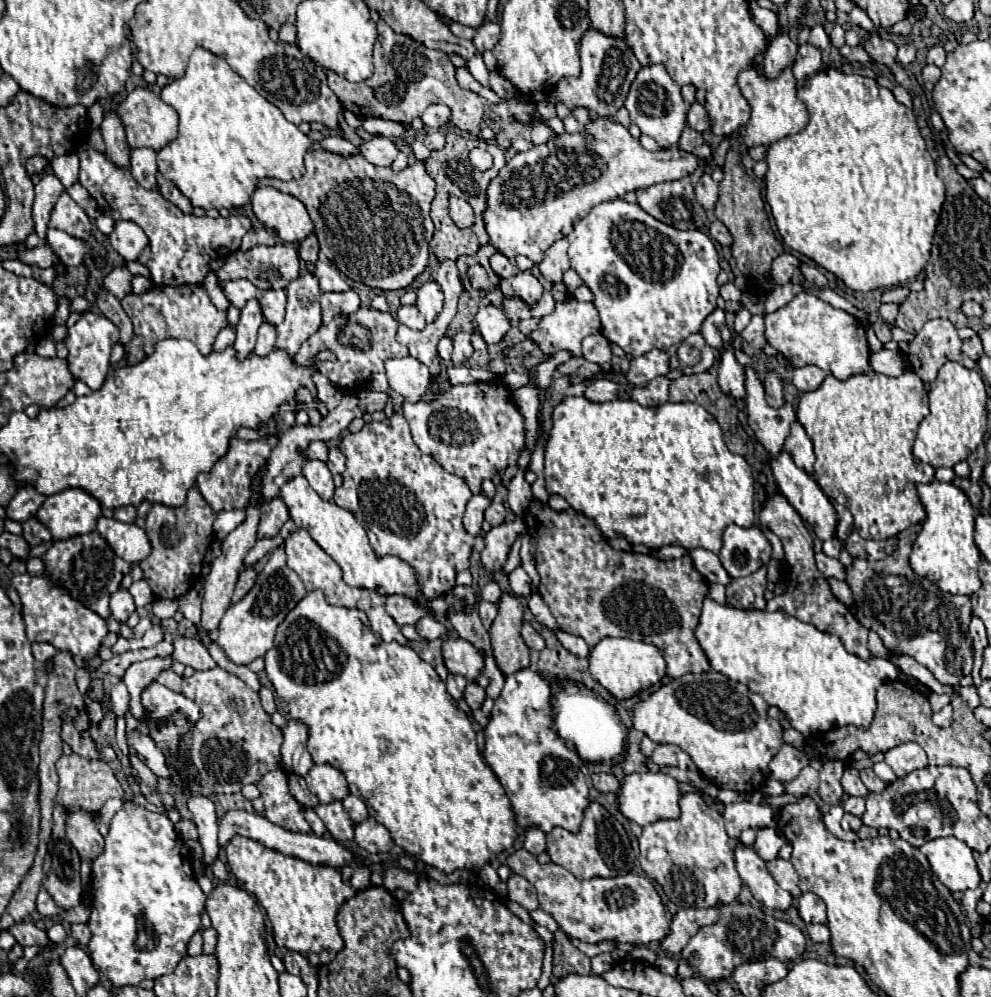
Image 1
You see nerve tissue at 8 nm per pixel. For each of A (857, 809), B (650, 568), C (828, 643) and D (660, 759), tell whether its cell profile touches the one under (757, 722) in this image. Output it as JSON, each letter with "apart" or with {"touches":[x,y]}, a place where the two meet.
{"A":"apart","B":{"touches":[689,674]},"C":{"touches":[741,682]},"D":{"touches":[682,750]}}

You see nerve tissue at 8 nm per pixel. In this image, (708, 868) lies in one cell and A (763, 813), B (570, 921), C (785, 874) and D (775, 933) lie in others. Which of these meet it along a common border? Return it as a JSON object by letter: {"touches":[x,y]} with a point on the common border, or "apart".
{"A":{"touches":[725,828]},"B":{"touches":[646,875]},"C":"apart","D":{"touches":[725,902]}}

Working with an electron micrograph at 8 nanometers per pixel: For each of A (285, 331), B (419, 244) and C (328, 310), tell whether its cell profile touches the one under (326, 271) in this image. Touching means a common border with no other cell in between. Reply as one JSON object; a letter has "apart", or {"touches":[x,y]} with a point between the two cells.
{"A":{"touches":[318,282]},"B":{"touches":[336,267]},"C":{"touches":[336,291]}}

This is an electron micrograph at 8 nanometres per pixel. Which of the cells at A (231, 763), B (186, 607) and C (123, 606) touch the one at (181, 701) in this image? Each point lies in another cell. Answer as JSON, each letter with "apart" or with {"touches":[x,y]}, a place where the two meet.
{"A":{"touches":[196,705]},"B":"apart","C":"apart"}

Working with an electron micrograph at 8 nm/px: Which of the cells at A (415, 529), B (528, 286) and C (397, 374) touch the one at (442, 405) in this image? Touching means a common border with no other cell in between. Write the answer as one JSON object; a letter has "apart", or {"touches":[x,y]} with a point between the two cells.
{"A":{"touches":[434,458]},"B":"apart","C":{"touches":[413,402]}}

